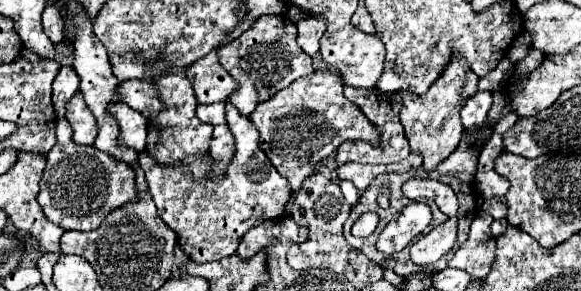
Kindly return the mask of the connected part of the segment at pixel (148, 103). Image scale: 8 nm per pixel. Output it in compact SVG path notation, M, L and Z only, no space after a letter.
M138 79L122 81L116 87L116 95L118 95L118 101L124 101L126 105L138 109L146 117L162 109L162 103L158 103L158 97L154 95L154 85L146 81L138 81Z

